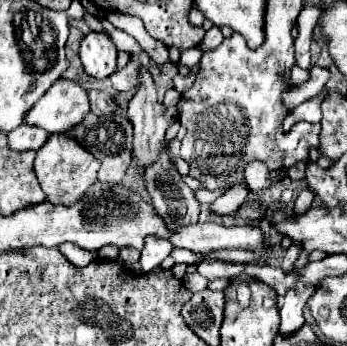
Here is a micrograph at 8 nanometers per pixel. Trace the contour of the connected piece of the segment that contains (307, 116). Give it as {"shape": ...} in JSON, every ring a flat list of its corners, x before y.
{"shape":[[323,88,316,97,312,97,312,99,309,99,306,103,302,103,300,109,298,109,298,107,292,109,292,113,288,113,286,119,284,119,284,129,290,129,290,127,292,127,294,123,298,123,298,121,320,123,322,119,321,103,327,94,328,90]]}

